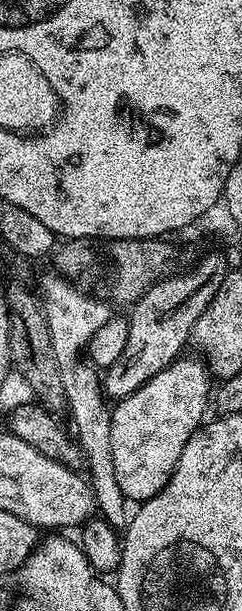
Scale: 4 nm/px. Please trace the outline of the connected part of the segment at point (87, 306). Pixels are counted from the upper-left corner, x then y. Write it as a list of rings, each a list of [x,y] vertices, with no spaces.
[[[60,273],[55,274],[46,276],[40,283],[44,290],[42,306],[50,329],[50,341],[54,341],[54,353],[58,357],[62,373],[62,389],[66,393],[67,410],[72,411],[72,423],[76,426],[74,438],[84,452],[86,478],[92,484],[92,494],[96,497],[99,514],[113,529],[124,529],[128,526],[130,507],[118,485],[118,477],[114,477],[114,449],[110,441],[112,413],[106,402],[97,368],[82,358],[90,337],[94,337],[94,333],[98,333],[98,329],[102,329],[102,325],[106,325],[108,319],[113,318],[114,311],[111,311],[113,308],[103,298],[95,299],[94,296],[79,291],[76,288],[79,286],[71,278]]]

